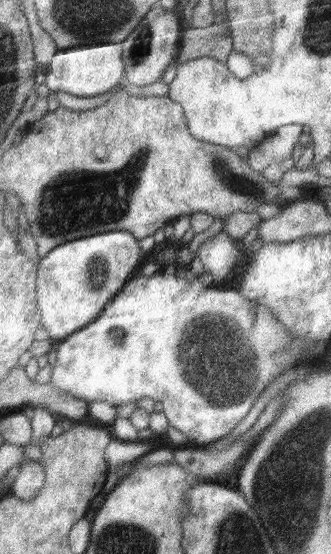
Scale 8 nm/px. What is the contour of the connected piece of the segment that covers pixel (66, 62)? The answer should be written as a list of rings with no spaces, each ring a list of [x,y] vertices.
[[[123,43],[61,49],[49,67],[47,85],[52,92],[66,91],[78,97],[98,97],[122,84],[127,77]]]

